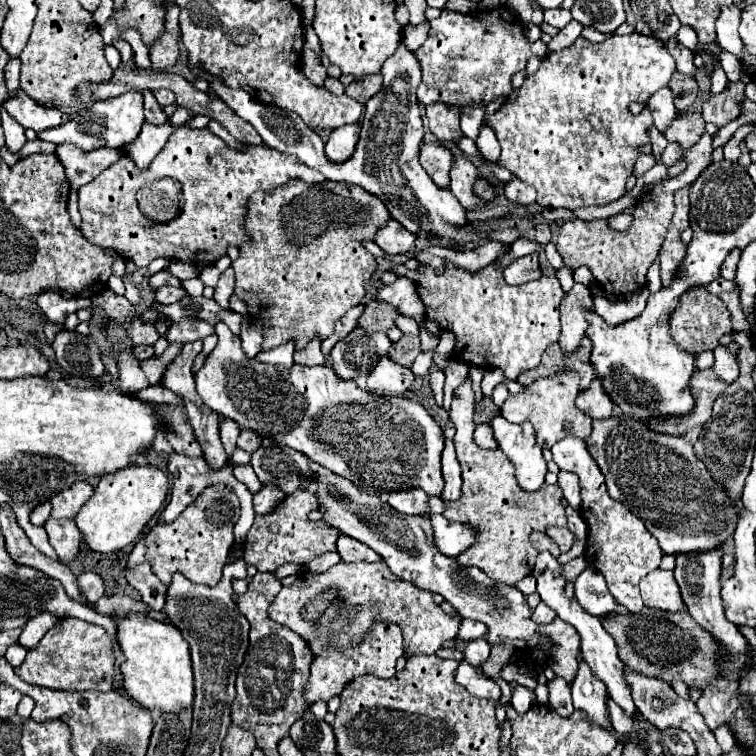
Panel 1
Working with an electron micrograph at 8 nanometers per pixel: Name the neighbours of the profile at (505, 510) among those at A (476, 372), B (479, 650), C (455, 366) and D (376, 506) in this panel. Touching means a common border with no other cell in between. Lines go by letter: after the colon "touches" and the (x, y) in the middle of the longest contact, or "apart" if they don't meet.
A: touches (472, 391)
B: apart
C: touches (454, 394)
D: touches (483, 573)

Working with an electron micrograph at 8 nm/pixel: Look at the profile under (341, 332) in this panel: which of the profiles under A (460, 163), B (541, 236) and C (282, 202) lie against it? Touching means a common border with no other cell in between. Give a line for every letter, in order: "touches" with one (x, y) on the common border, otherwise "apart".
A: apart
B: apart
C: touches (339, 320)

